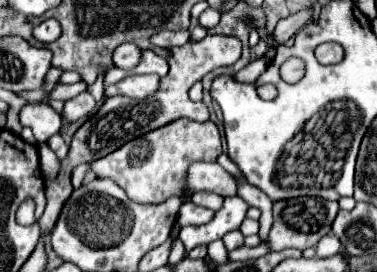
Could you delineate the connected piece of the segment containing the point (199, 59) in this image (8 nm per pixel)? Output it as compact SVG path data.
M208 34L202 42L186 42L184 46L170 46L170 56L168 60L168 74L160 80L160 92L156 92L156 96L148 98L148 100L132 100L128 96L114 96L114 98L106 98L102 102L102 106L98 108L96 114L92 114L72 136L72 144L70 144L70 152L64 160L60 160L60 172L56 174L56 180L48 180L44 178L44 192L46 192L46 210L40 218L40 228L42 232L50 232L64 202L68 200L68 196L72 194L72 184L70 184L70 172L74 166L84 164L84 162L92 162L96 156L106 156L110 152L114 152L116 148L124 146L126 142L134 140L136 136L144 136L146 132L152 132L156 128L162 128L164 124L170 124L172 120L180 120L180 118L188 118L188 120L196 120L196 122L206 122L210 118L210 112L206 108L206 104L202 102L192 102L188 98L188 90L192 88L192 84L196 84L198 80L202 80L208 72L212 72L214 68L222 68L222 66L232 66L238 58L240 58L240 40L236 36L224 36L224 34Z

